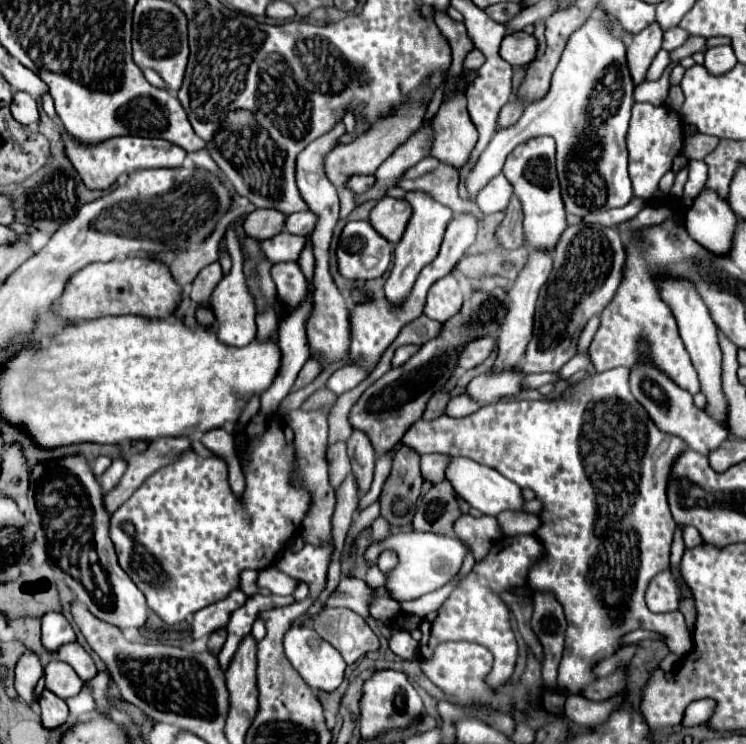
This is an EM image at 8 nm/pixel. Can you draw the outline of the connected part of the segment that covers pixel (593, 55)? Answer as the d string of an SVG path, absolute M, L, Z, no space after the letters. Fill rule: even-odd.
M588 18L570 36L552 74L548 94L542 100L528 104L514 126L500 128L480 156L476 168L466 180L470 196L476 198L476 192L502 172L506 156L518 144L546 134L556 140L556 170L566 212L586 216L594 210L628 204L632 198L632 186L628 178L626 132L634 104L632 92L634 80L626 64L626 44L614 36L610 20Z

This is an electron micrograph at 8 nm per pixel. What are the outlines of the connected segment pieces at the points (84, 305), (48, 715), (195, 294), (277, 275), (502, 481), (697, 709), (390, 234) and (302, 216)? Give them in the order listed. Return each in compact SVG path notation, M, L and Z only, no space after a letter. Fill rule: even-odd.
M128 256L124 260L110 260L104 264L88 264L76 272L60 300L58 316L68 320L88 320L102 316L138 314L148 318L170 318L176 314L182 300L182 286L172 276L168 264L150 256Z
M42 690L38 698L40 710L42 710L42 724L46 728L56 728L68 720L68 706L62 698L58 698L50 690Z
M218 262L202 268L198 272L198 276L192 282L192 290L190 290L190 298L194 302L208 302L210 294L214 292L214 288L218 286L218 282L224 278L222 266Z
M284 262L272 266L272 280L278 288L280 298L284 298L284 304L296 306L302 296L306 294L306 278L302 276L296 262Z
M452 458L448 470L446 470L446 478L450 480L450 484L454 486L454 490L476 510L480 510L482 514L488 516L498 516L504 510L510 512L524 512L524 496L522 496L522 488L518 488L518 484L514 484L512 480L504 478L500 472L496 472L494 468L482 466L474 460L468 458Z
M710 698L694 700L694 702L688 706L684 726L694 726L694 724L700 724L700 722L710 720L710 716L714 714L714 708L716 708L716 700L710 700Z
M386 196L376 202L376 206L368 216L368 222L380 236L396 244L402 238L410 216L412 216L412 206L406 200Z
M296 212L290 214L284 222L284 230L290 234L298 234L298 236L306 236L314 230L316 224L316 216L312 212Z

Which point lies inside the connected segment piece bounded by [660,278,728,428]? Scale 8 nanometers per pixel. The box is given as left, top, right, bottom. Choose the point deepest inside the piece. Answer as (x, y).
(700, 335)

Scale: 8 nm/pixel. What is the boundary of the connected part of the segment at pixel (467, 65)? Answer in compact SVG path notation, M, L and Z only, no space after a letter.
M470 50L464 58L464 70L472 70L472 68L480 68L484 64L484 56L480 50Z

